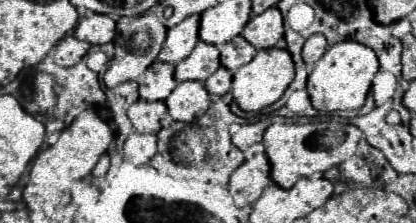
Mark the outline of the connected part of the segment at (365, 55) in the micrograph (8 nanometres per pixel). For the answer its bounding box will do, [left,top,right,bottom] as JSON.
[307,39,379,113]

